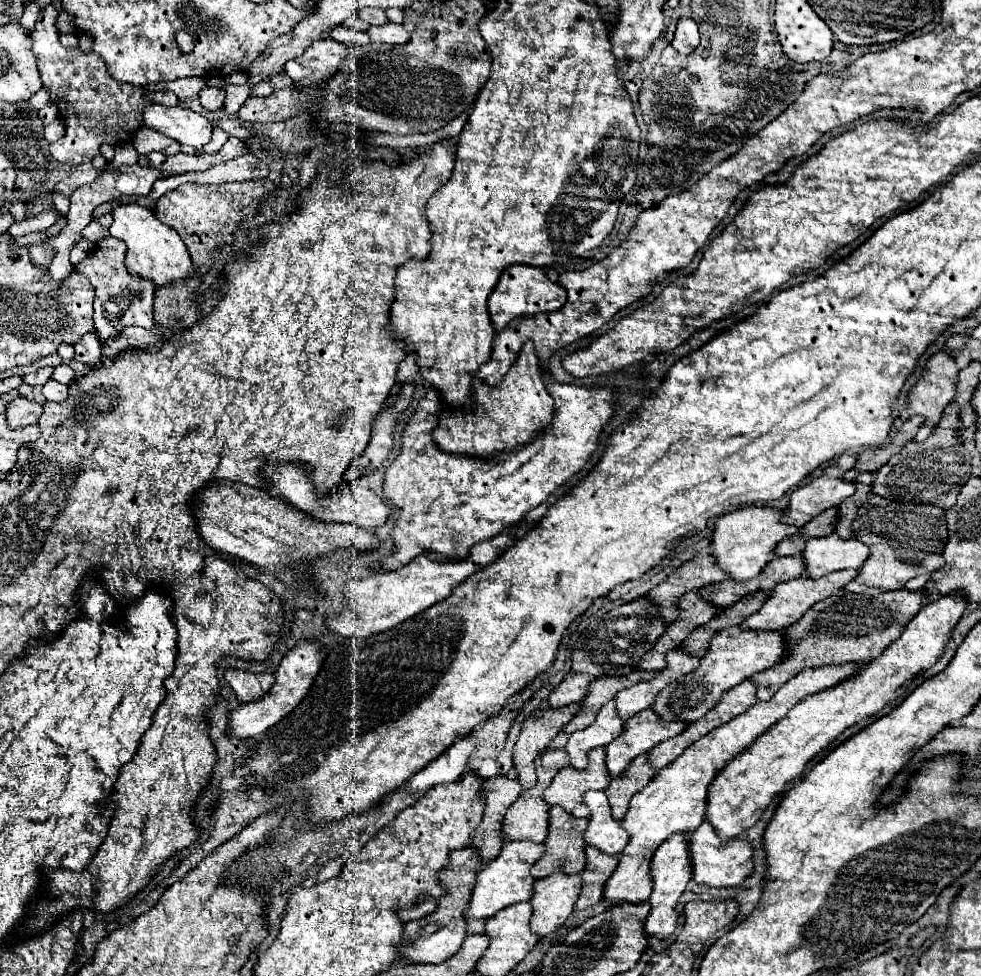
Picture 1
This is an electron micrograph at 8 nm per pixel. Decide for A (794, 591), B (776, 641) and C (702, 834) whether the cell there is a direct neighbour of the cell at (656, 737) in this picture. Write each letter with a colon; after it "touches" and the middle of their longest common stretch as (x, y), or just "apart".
A: apart
B: touches (668, 720)
C: apart

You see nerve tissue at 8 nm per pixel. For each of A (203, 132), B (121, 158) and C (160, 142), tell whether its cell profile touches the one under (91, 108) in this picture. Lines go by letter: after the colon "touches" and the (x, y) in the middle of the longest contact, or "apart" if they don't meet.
A: touches (154, 103)
B: touches (123, 141)
C: touches (137, 131)

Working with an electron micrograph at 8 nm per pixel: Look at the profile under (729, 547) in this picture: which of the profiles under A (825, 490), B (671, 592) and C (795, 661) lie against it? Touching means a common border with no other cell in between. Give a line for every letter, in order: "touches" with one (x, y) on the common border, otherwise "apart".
A: touches (788, 523)
B: touches (719, 566)
C: apart

